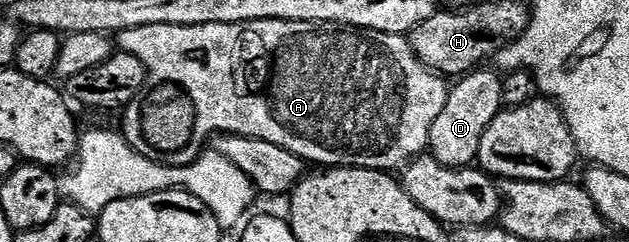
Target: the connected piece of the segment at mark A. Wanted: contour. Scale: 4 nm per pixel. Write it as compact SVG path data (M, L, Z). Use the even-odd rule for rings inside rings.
M259 20L258 22L236 22L235 24L199 24L198 26L176 26L175 24L147 24L147 28L131 28L124 30L122 34L116 35L115 46L122 54L135 56L143 64L145 69L145 87L142 88L131 100L131 104L126 106L123 111L123 117L120 129L123 131L125 138L143 156L147 156L156 162L168 160L175 166L189 166L200 154L206 149L207 143L214 136L223 134L238 134L244 138L258 138L267 140L267 144L279 144L279 148L287 148L295 156L304 158L306 163L313 164L318 162L321 168L336 168L339 166L358 166L364 170L383 170L386 172L397 172L409 165L415 158L420 158L428 151L429 137L431 136L431 124L435 124L435 119L439 117L439 112L443 112L443 104L447 104L447 96L450 87L442 75L426 68L418 60L417 54L413 51L413 46L409 43L408 37L403 34L388 34L387 32L375 32L374 30L358 30L356 26L340 26L339 24L299 24L298 22L288 22L287 20Z

